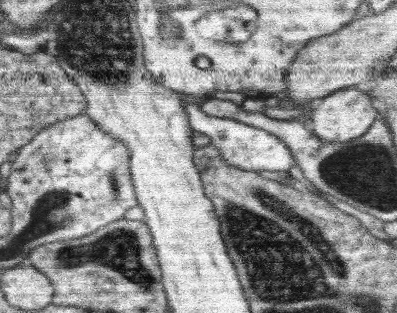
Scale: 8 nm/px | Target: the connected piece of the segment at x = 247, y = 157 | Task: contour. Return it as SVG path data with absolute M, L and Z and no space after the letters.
M194 102L186 103L186 115L193 131L211 138L211 143L218 149L219 155L228 165L246 171L284 171L296 166L290 149L274 134L255 126L235 121L231 118L209 117Z

